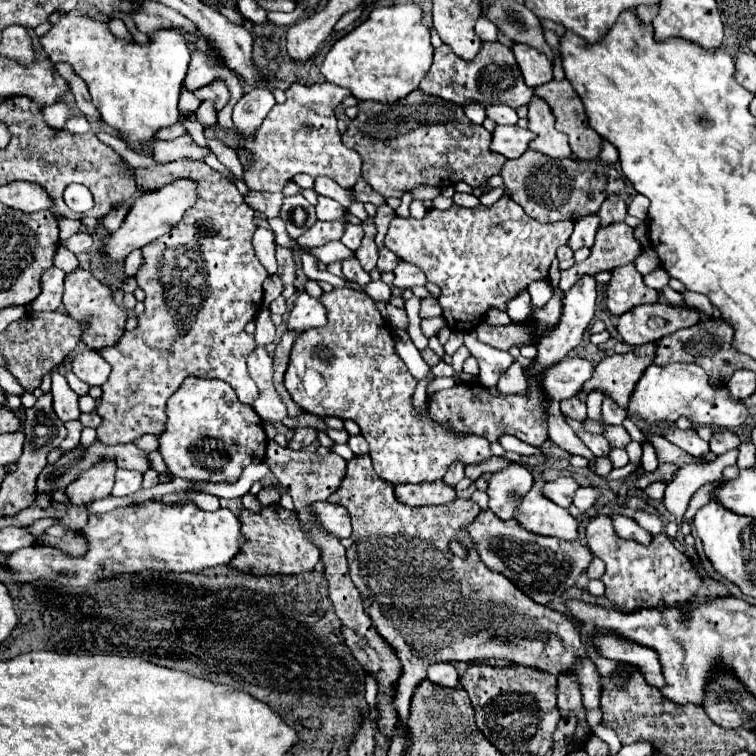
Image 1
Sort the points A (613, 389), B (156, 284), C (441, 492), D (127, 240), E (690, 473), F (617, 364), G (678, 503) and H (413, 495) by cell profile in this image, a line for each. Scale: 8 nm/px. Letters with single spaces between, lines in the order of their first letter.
A F
B
C H
D
E G

